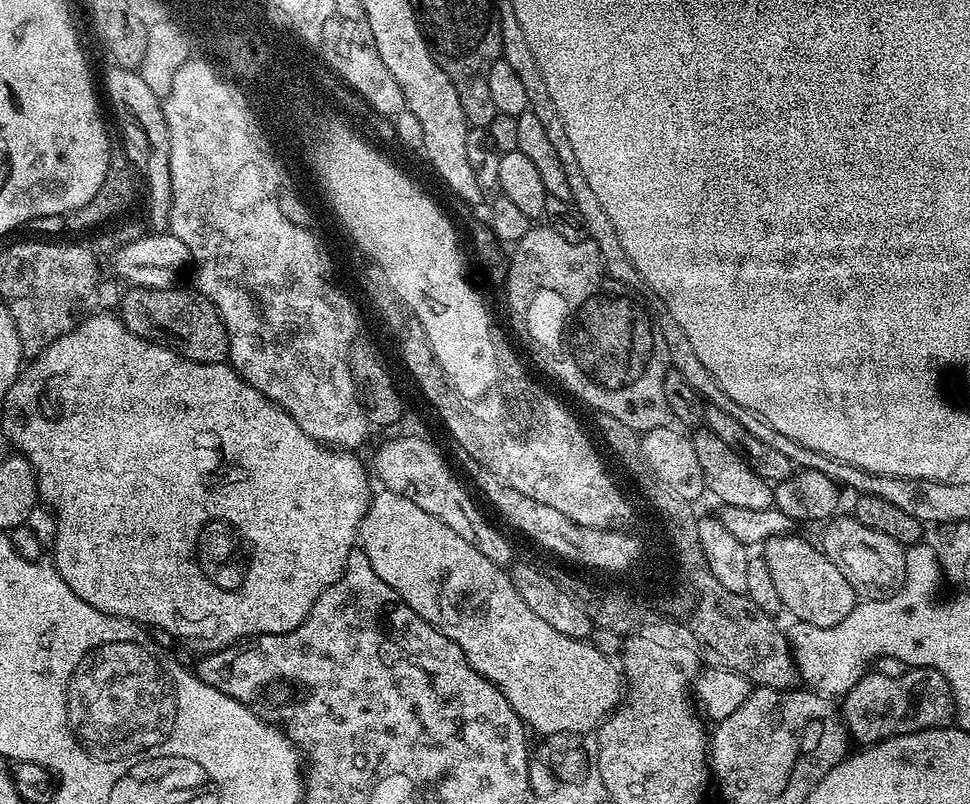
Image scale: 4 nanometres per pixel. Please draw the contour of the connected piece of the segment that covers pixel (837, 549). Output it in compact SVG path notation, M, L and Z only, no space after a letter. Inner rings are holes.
M843 514L827 521L823 525L824 544L822 550L838 570L850 582L857 597L869 600L883 600L900 590L904 582L906 558L904 557L905 545L894 542L887 534L878 534L878 530L870 530L870 526L862 526L855 515Z

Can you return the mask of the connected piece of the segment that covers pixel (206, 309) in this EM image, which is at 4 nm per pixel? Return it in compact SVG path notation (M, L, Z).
M173 286L171 288L129 287L127 289L128 293L120 300L118 315L135 336L147 337L149 335L148 324L154 331L164 332L165 337L163 336L163 339L188 360L202 362L203 364L225 363L228 359L228 335L226 334L226 328L220 315L216 313L216 307L195 291L189 290L189 292L187 292L186 289L180 287L181 286Z

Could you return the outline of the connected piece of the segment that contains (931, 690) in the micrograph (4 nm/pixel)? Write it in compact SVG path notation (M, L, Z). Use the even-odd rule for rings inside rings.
M908 668L897 676L888 672L865 671L855 686L842 697L844 705L838 716L847 735L857 740L857 745L877 744L891 736L910 734L927 728L943 728L953 719L952 692L946 678L932 668Z

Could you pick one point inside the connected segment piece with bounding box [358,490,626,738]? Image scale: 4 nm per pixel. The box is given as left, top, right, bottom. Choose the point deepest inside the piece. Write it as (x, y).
(555, 684)

